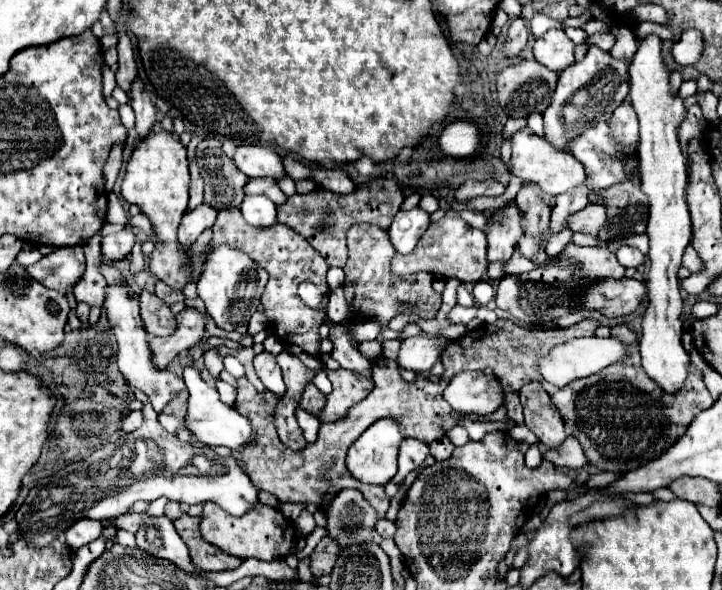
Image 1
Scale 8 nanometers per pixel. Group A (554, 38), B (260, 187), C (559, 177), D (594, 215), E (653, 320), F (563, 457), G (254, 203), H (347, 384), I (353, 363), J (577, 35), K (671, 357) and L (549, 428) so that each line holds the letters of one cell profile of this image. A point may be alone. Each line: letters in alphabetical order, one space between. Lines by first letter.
A
B
C
D
E K
F
G
H
I
J
L

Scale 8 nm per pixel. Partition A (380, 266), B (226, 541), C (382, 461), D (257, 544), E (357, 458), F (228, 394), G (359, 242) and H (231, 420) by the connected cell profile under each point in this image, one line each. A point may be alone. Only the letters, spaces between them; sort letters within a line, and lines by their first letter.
A G
B D
C E
F
H

